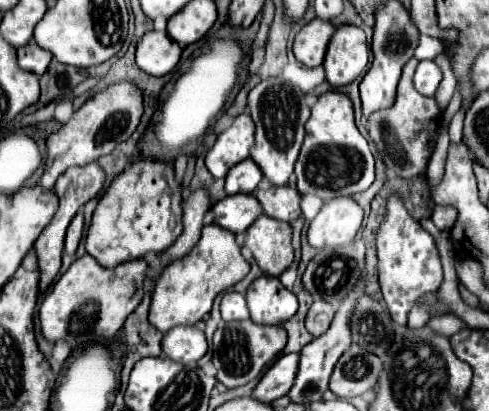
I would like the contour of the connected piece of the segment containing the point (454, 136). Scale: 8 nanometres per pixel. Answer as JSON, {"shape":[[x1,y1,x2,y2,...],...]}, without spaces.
{"shape":[[459,112,453,116,451,124,449,124,449,138,451,144,459,144,461,142,461,130,463,130,463,116,459,116]]}

